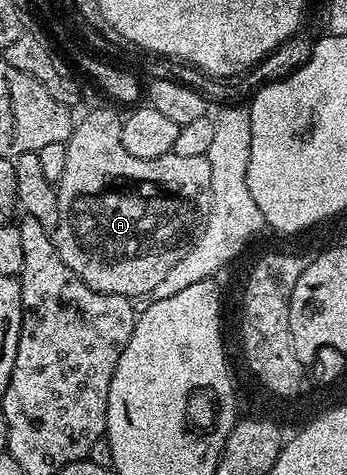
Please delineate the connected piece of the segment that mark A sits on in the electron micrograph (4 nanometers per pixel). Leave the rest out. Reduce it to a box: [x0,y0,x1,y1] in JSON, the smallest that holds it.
[53,110,211,300]

